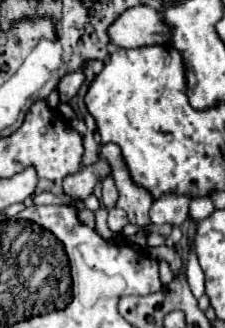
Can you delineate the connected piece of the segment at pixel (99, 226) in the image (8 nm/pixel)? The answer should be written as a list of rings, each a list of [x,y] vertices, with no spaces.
[[[99,209],[99,211],[95,211],[95,231],[105,239],[105,241],[113,241],[113,233],[109,231],[109,227],[107,227],[107,209]]]

